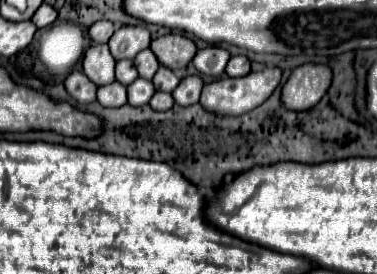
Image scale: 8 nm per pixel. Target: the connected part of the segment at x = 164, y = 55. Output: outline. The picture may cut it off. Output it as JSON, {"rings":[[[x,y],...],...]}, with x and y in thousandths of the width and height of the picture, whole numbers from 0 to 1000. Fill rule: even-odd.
{"rings":[[[443,120],[422,142],[411,142],[401,157],[401,172],[406,172],[406,193],[416,201],[422,230],[448,252],[491,252],[496,230],[523,193],[523,164],[475,120]],[[438,135],[454,135],[454,142],[438,142]]]}

